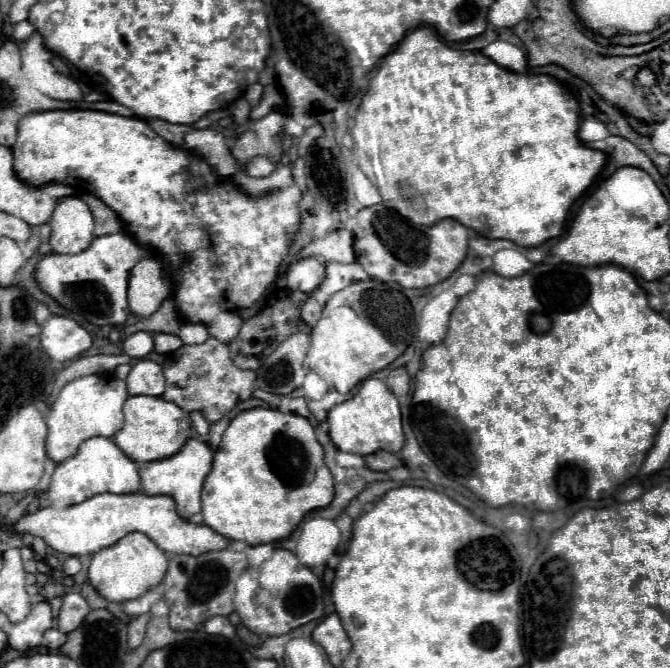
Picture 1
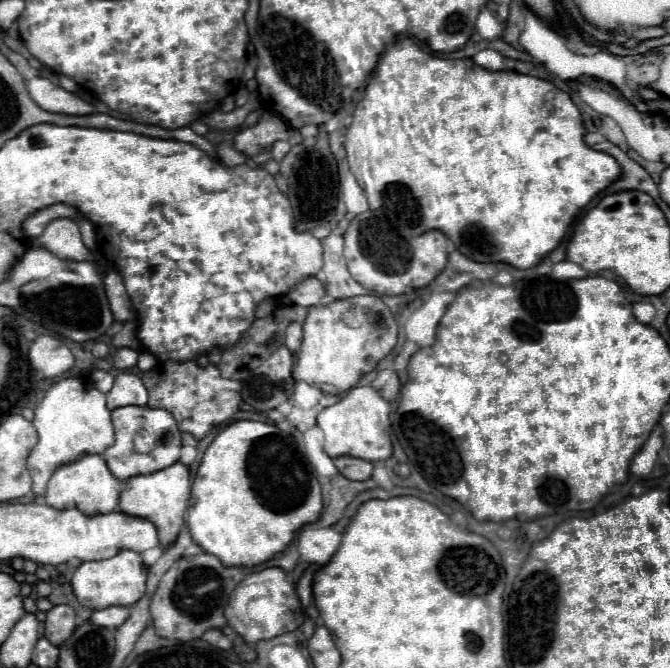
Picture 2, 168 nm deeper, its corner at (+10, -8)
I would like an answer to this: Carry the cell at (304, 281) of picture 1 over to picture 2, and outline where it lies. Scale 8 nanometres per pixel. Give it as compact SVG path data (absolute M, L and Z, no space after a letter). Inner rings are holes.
M311 276L311 278L303 280L301 284L297 284L297 286L287 294L287 298L289 298L293 304L297 304L297 306L305 306L305 308L317 306L317 304L321 304L323 298L325 298L325 288L323 288L323 284L321 284L317 278Z

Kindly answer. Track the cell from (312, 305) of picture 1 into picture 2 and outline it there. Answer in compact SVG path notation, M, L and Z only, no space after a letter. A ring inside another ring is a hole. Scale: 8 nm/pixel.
M291 322L289 328L287 328L287 336L285 336L285 346L297 354L299 352L299 346L301 346L301 338L303 338L303 328L299 322Z

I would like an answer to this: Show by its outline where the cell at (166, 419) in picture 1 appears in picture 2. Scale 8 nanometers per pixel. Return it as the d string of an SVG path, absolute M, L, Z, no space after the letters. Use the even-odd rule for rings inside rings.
M125 406L113 410L111 418L115 426L115 444L103 452L103 460L107 462L113 476L117 476L117 480L127 480L139 474L153 474L179 460L181 432L171 412L149 406Z

